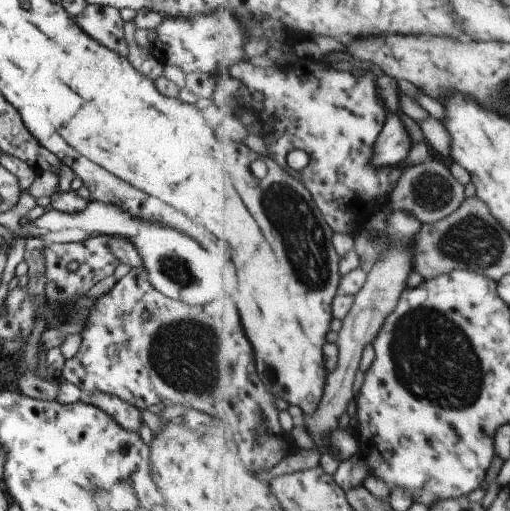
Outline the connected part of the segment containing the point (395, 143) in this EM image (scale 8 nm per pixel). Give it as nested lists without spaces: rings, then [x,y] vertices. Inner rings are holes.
[[[395,112],[387,121],[385,130],[379,135],[379,142],[373,150],[373,166],[377,170],[402,164],[411,154],[413,138],[407,130],[407,122],[403,122],[401,114]]]

